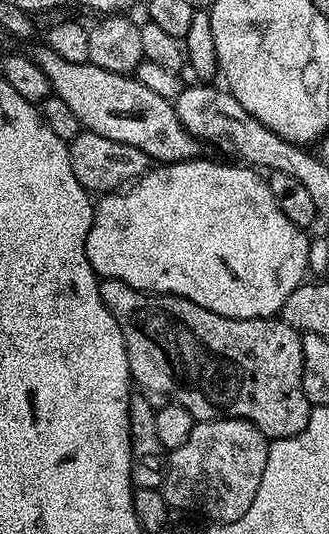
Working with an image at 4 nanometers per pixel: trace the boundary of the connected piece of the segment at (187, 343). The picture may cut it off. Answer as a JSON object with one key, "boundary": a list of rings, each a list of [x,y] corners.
{"boundary":[[[100,278],[99,292],[101,293],[101,301],[105,301],[109,313],[113,313],[113,317],[121,329],[121,337],[125,337],[125,349],[129,357],[134,386],[138,388],[150,403],[156,405],[176,403],[185,409],[189,409],[189,413],[196,421],[220,417],[244,419],[256,427],[268,441],[294,437],[297,433],[301,433],[301,429],[305,429],[305,425],[309,425],[309,417],[311,416],[313,405],[305,397],[305,389],[303,388],[303,358],[301,357],[303,335],[297,329],[293,329],[288,323],[283,322],[282,318],[230,319],[229,317],[221,317],[217,313],[213,313],[209,309],[205,309],[188,299],[182,299],[176,295],[149,295],[145,291],[138,291],[129,285],[125,285],[125,281],[117,281],[116,279]]]}

